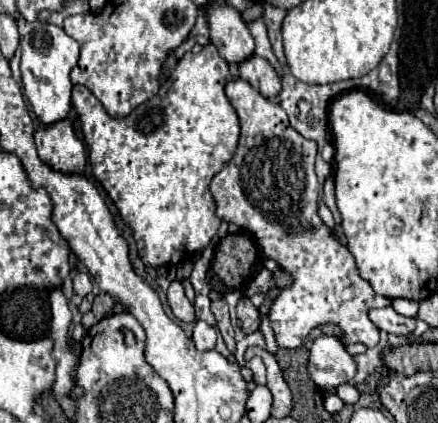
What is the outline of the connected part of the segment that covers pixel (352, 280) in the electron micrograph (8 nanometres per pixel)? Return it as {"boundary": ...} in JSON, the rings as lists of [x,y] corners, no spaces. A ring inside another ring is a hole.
{"boundary":[[[227,81],[225,93],[241,121],[241,137],[235,155],[211,179],[209,189],[217,217],[249,231],[263,255],[277,261],[293,279],[277,295],[269,313],[277,345],[297,349],[311,329],[335,323],[343,333],[343,345],[365,343],[367,347],[375,347],[379,343],[379,329],[367,313],[369,309],[391,305],[391,299],[371,289],[359,275],[355,257],[343,247],[339,235],[317,215],[319,183],[313,169],[317,143],[299,135],[289,125],[287,113],[247,81]]]}

